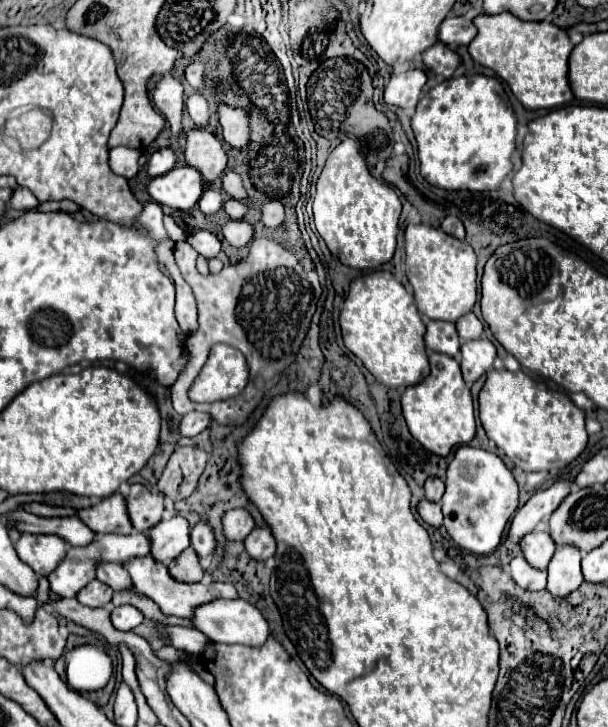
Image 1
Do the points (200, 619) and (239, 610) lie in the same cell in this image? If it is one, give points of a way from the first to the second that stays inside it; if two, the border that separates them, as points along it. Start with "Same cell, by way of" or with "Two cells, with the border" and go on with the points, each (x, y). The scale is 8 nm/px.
Same cell, by way of (220, 612)

